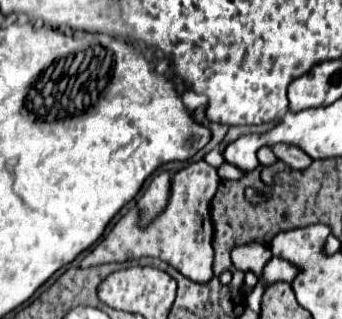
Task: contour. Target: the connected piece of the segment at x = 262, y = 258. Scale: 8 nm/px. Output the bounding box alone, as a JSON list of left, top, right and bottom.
[231,242,271,276]

